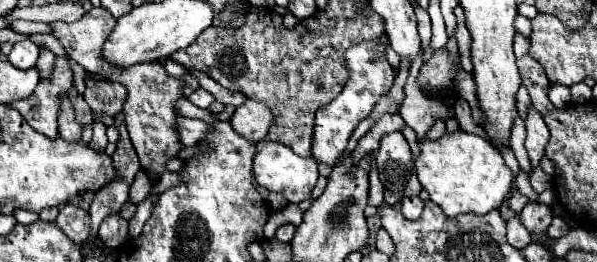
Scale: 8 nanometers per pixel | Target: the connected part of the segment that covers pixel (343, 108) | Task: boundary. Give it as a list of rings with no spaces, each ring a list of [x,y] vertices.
[[[364,41],[346,51],[350,79],[344,85],[342,93],[332,103],[328,103],[328,107],[322,107],[316,113],[314,133],[312,133],[312,157],[318,163],[326,163],[326,165],[334,167],[336,159],[344,153],[348,139],[350,139],[352,131],[356,129],[356,125],[372,113],[380,95],[384,95],[394,83],[392,67],[388,65],[386,57],[378,57],[374,53],[374,49],[376,49],[376,41]]]

